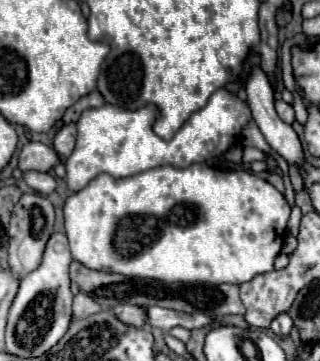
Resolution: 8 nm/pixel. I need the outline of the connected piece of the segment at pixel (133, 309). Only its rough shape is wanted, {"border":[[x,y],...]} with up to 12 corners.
{"border":[[118,304],[110,308],[128,326],[144,326],[140,306]]}

